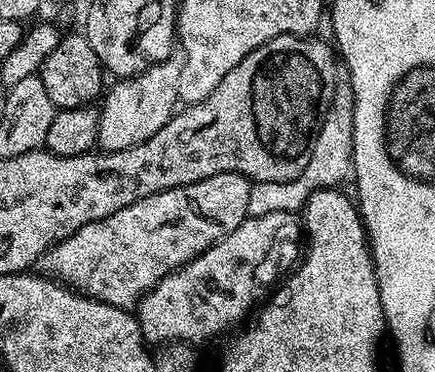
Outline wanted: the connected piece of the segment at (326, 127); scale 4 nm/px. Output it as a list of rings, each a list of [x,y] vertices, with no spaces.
[[[345,70],[338,71],[335,75],[333,102],[322,120],[321,130],[315,136],[311,144],[309,162],[305,170],[297,179],[283,183],[254,183],[249,192],[248,216],[260,217],[261,214],[275,212],[298,213],[307,203],[312,193],[319,188],[338,187],[342,181],[350,177],[352,173],[352,86],[348,82],[348,74]]]

